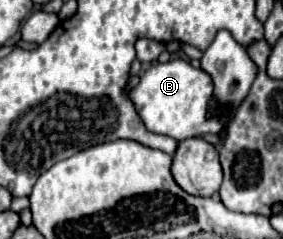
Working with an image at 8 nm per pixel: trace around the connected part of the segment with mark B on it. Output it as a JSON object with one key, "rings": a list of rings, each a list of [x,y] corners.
{"rings":[[[175,58],[145,70],[139,84],[131,90],[131,100],[135,102],[141,120],[151,132],[167,134],[175,140],[185,140],[203,134],[219,134],[227,126],[229,108],[223,108],[223,112],[215,116],[207,114],[211,94],[211,76],[207,76],[207,72],[203,72],[201,68],[191,66],[187,60]]]}

